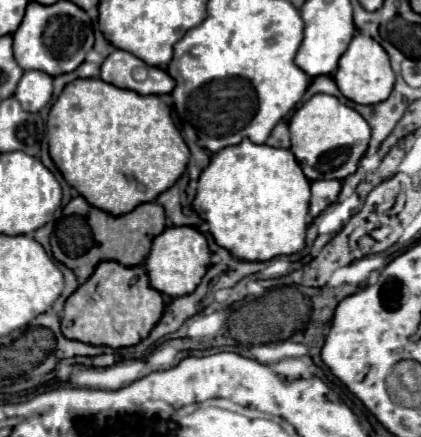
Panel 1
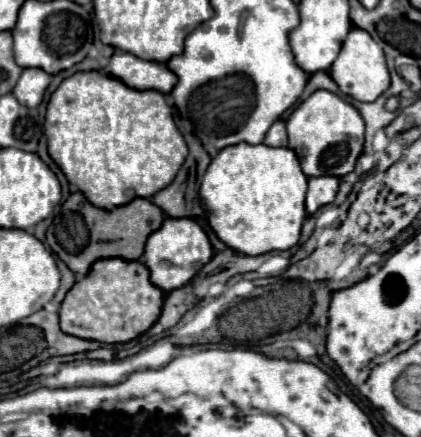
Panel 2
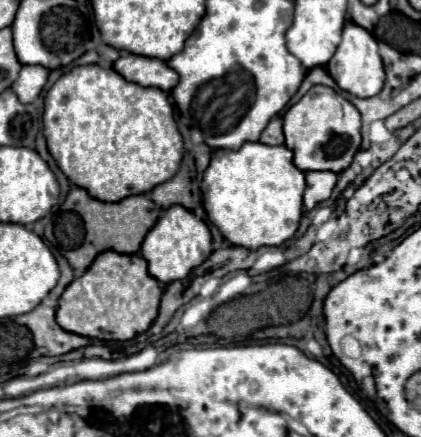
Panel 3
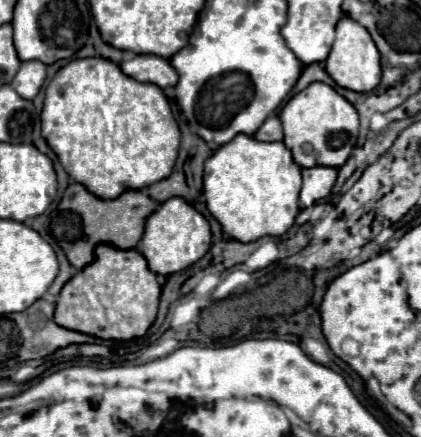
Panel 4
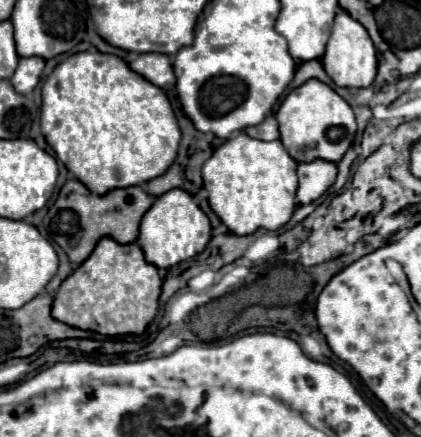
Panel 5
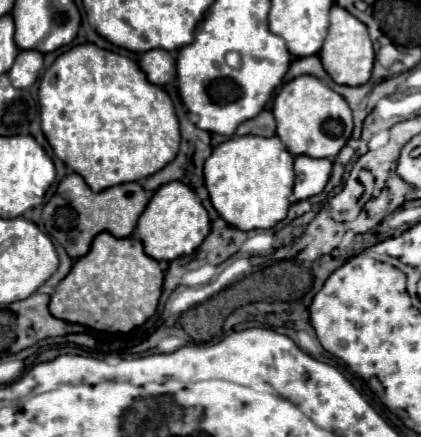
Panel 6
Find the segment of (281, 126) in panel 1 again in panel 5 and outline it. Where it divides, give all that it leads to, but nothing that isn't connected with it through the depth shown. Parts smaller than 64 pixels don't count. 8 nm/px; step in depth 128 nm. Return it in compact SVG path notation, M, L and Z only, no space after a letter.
M268 114L264 118L264 122L260 122L258 126L248 126L244 132L252 138L258 138L258 140L278 140L280 138L278 122L276 122L274 114Z

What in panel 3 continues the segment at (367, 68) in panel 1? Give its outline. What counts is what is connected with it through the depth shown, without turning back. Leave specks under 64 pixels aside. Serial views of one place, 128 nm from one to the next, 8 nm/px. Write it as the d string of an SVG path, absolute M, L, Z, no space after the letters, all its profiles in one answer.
M346 22L344 30L342 30L342 40L340 40L334 56L326 64L326 70L342 90L346 90L358 98L376 96L384 84L384 66L382 66L382 58L378 54L376 40L372 38L372 34L368 30L360 28L358 24L352 24L352 22Z

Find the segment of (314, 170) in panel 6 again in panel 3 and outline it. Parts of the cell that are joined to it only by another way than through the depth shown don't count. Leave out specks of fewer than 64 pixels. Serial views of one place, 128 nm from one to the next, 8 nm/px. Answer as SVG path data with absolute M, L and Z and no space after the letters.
M306 172L306 192L304 192L306 210L312 210L318 202L328 200L334 186L336 186L334 172Z

